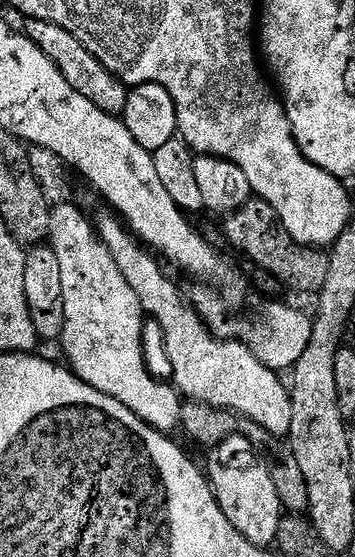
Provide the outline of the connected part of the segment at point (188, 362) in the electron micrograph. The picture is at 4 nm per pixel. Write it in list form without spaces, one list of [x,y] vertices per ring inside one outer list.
[[[108,216],[96,218],[97,236],[105,244],[107,251],[111,251],[111,259],[115,259],[119,271],[123,271],[123,279],[131,283],[131,291],[135,291],[142,310],[148,316],[150,313],[161,324],[161,333],[165,336],[165,357],[173,368],[172,384],[190,401],[202,401],[204,405],[216,409],[229,409],[232,413],[241,413],[247,419],[259,423],[259,427],[267,427],[267,431],[271,431],[273,437],[288,438],[291,431],[291,399],[286,382],[284,385],[276,372],[264,366],[247,344],[238,340],[221,340],[213,336],[212,331],[187,300],[186,294],[180,293],[176,283],[161,270],[162,262],[116,216]]]

